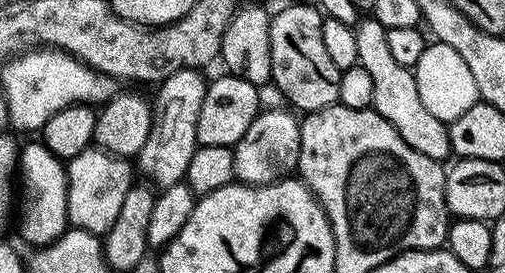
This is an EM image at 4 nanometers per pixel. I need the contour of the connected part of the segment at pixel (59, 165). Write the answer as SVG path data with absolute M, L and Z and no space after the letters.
M35 141L20 148L19 175L20 182L23 183L23 193L21 195L20 192L19 195L19 233L25 242L33 245L32 247L50 245L69 227L66 166L44 142Z

